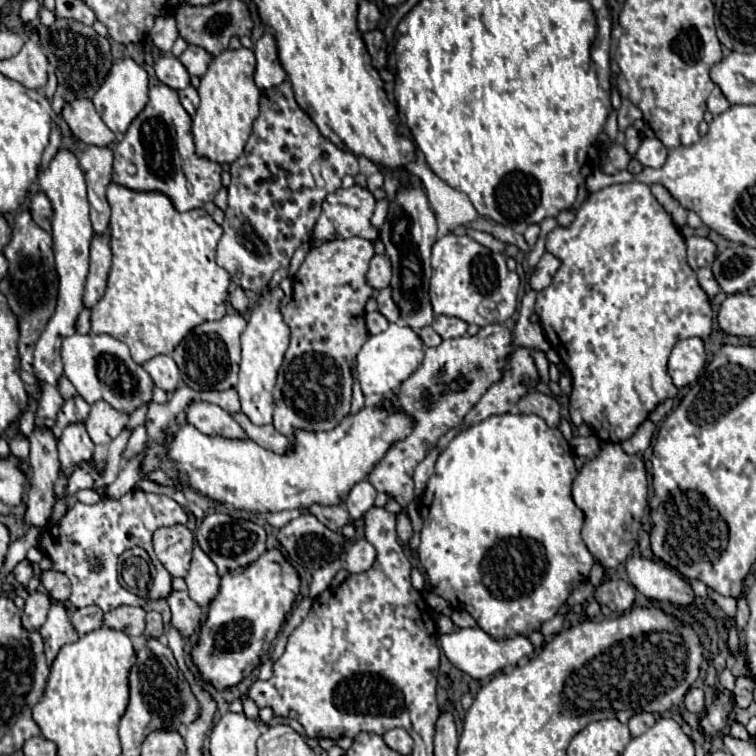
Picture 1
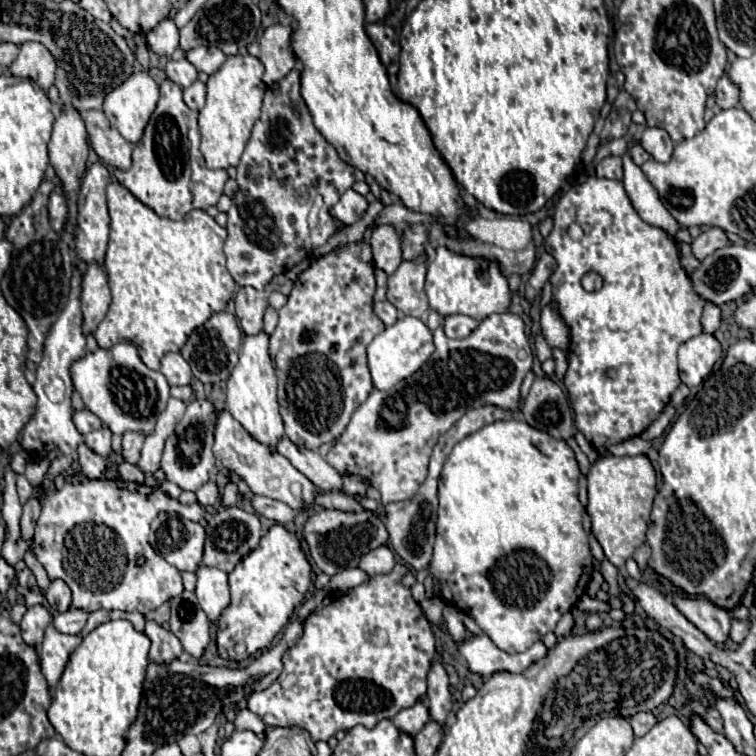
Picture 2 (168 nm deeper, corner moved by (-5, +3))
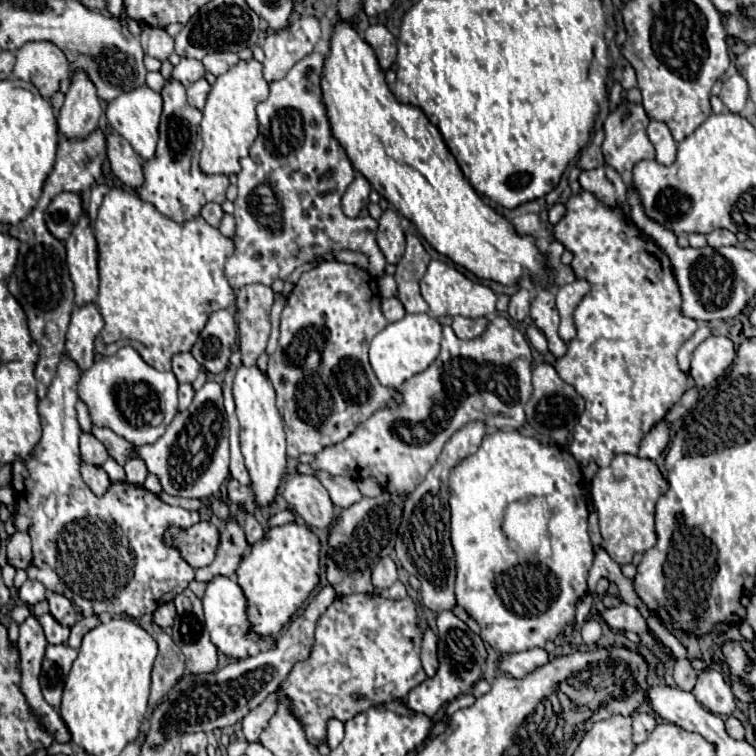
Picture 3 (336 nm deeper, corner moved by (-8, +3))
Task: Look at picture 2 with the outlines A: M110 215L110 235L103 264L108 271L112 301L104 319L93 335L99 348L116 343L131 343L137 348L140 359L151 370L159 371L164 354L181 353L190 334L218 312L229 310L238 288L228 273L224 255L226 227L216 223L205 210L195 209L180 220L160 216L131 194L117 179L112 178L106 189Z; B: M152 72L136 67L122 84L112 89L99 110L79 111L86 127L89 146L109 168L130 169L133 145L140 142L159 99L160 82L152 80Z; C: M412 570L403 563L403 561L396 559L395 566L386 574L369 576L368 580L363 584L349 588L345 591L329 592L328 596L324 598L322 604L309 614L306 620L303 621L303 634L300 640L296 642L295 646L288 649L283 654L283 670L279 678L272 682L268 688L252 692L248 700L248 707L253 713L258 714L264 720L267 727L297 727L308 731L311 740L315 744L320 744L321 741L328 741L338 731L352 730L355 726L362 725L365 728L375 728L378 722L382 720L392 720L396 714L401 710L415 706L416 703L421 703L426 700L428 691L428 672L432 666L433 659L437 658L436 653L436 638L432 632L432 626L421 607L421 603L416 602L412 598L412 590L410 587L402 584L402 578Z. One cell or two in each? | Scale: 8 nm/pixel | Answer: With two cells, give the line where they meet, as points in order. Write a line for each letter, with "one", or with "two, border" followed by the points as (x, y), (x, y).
A: one
B: two, border (101, 109), (108, 121), (132, 145)
C: one

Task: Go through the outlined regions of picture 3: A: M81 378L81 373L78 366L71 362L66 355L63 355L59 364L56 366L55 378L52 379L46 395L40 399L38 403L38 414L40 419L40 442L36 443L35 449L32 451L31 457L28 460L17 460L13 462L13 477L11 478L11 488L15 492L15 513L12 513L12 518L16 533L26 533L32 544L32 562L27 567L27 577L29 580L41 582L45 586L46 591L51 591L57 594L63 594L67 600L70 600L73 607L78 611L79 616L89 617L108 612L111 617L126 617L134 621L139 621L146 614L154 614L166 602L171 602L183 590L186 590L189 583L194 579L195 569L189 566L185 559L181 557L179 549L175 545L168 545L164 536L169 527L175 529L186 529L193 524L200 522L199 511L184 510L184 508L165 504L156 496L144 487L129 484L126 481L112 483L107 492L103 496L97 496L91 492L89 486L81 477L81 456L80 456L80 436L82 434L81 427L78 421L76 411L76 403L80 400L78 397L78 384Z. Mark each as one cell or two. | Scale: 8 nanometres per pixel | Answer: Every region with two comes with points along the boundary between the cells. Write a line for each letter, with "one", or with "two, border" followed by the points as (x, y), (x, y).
A: one

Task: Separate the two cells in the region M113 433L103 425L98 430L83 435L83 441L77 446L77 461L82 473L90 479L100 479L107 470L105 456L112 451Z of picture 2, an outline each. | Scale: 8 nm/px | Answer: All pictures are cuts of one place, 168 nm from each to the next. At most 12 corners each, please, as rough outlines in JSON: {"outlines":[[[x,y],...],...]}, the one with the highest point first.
{"outlines":[[[108,426],[83,435],[83,442],[96,454],[112,451],[113,433]],[[88,444],[77,446],[77,461],[82,473],[100,479],[107,470],[105,457]]]}

